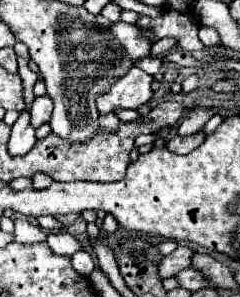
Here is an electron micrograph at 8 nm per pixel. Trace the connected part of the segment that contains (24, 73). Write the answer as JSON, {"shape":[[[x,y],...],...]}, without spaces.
{"shape":[[[19,58],[19,76],[23,80],[23,88],[25,88],[25,100],[27,100],[27,110],[31,108],[31,102],[33,102],[33,84],[37,82],[37,74],[29,70],[27,66],[27,60],[25,58]]]}

